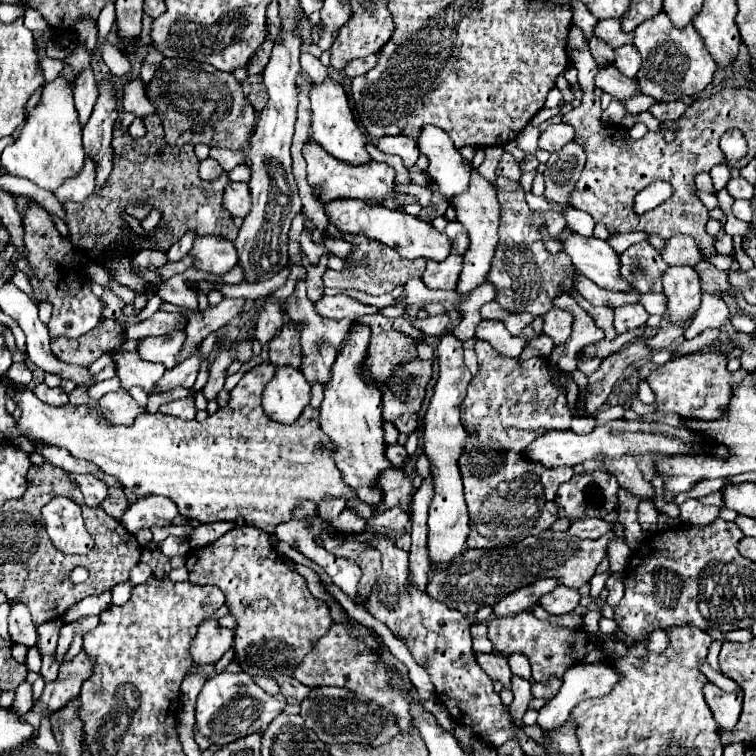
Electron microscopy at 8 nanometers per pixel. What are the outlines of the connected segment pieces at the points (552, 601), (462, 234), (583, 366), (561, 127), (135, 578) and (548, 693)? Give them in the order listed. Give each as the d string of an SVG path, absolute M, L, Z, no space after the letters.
M558 586L554 592L544 594L540 598L540 606L546 608L550 614L568 614L572 612L580 602L578 590L572 590L568 586Z
M456 220L448 222L444 234L450 238L452 242L453 254L464 255L469 246L468 233L465 228Z
M594 357L592 359L578 361L577 366L579 366L579 370L588 377L599 368L601 362L601 358Z
M558 122L558 124L550 124L538 140L538 148L544 148L548 152L560 150L566 142L570 142L574 138L574 130L572 126L568 126L566 122Z
M136 564L132 570L130 570L130 580L134 582L134 584L142 584L142 582L146 582L148 578L152 576L152 570L150 570L150 566L148 564Z
M552 680L550 686L542 686L542 684L534 684L534 696L536 698L552 698L552 694L556 694L560 690L560 680Z

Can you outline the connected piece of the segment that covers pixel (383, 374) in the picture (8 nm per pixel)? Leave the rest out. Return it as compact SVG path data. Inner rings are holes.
M370 314L362 316L360 322L372 328L366 370L368 374L372 374L376 384L384 384L390 378L396 364L410 362L416 358L414 340L408 334L394 330L390 318L384 318L380 314Z

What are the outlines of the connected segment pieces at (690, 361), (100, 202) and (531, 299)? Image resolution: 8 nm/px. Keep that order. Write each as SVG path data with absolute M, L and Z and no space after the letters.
M686 354L674 356L664 366L652 370L646 378L650 388L656 394L654 408L662 412L676 412L684 418L700 418L700 420L718 420L726 414L732 398L734 384L744 380L748 374L744 368L738 372L728 372L728 360L724 354Z
M148 114L144 118L144 122L146 122L146 136L144 138L134 140L128 134L120 134L120 136L112 138L112 146L116 150L116 158L114 158L114 168L112 168L112 174L110 174L108 184L104 186L104 190L100 190L100 194L92 194L90 198L86 198L82 202L64 202L64 208L66 208L64 222L70 228L70 242L90 262L104 264L104 258L110 258L110 254L108 254L110 246L122 246L124 250L140 250L140 244L136 240L130 240L130 236L124 232L130 226L122 218L122 214L126 214L126 206L136 206L136 204L142 204L142 206L144 204L152 204L152 208L158 208L162 212L162 218L160 218L162 228L154 234L154 238L148 238L148 242L154 244L154 250L166 252L186 232L194 232L196 236L220 234L220 236L228 238L230 242L238 236L238 228L234 226L232 216L228 214L228 210L224 210L224 204L222 204L224 188L230 182L228 172L224 172L222 176L218 176L216 180L210 180L210 182L200 180L200 176L198 176L200 161L196 158L194 146L180 146L180 148L168 146L164 142L162 122L160 122L160 118L156 118L156 114Z
M500 176L496 180L496 192L500 202L500 242L492 258L492 268L488 272L488 282L496 286L496 302L508 312L532 312L540 314L550 310L550 300L560 292L572 288L574 266L566 254L552 256L538 232L540 224L552 228L552 236L558 236L566 228L566 220L558 212L532 212L524 200L524 190L520 182Z

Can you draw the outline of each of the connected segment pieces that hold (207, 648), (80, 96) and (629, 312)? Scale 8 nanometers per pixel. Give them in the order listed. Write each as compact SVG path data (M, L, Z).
M204 620L198 628L196 638L190 644L190 658L194 664L216 664L224 652L232 648L234 632L220 628L218 620Z
M86 70L76 80L76 88L74 88L74 104L76 104L76 110L80 114L82 126L86 126L86 122L96 106L96 98L98 98L98 88L94 82L94 72Z
M626 304L614 308L614 330L618 336L644 326L646 320L648 320L648 312L644 310L642 304Z

